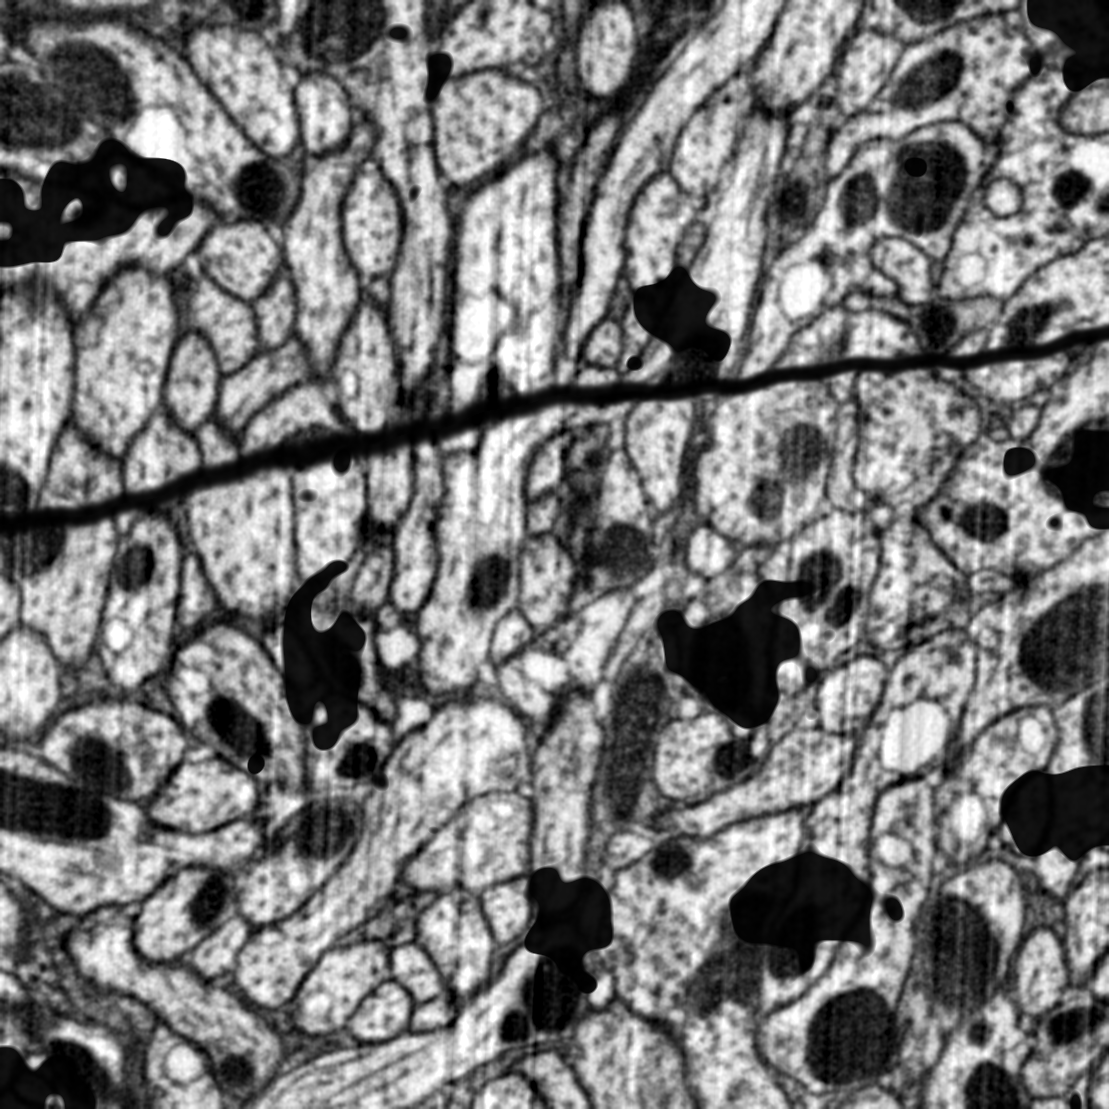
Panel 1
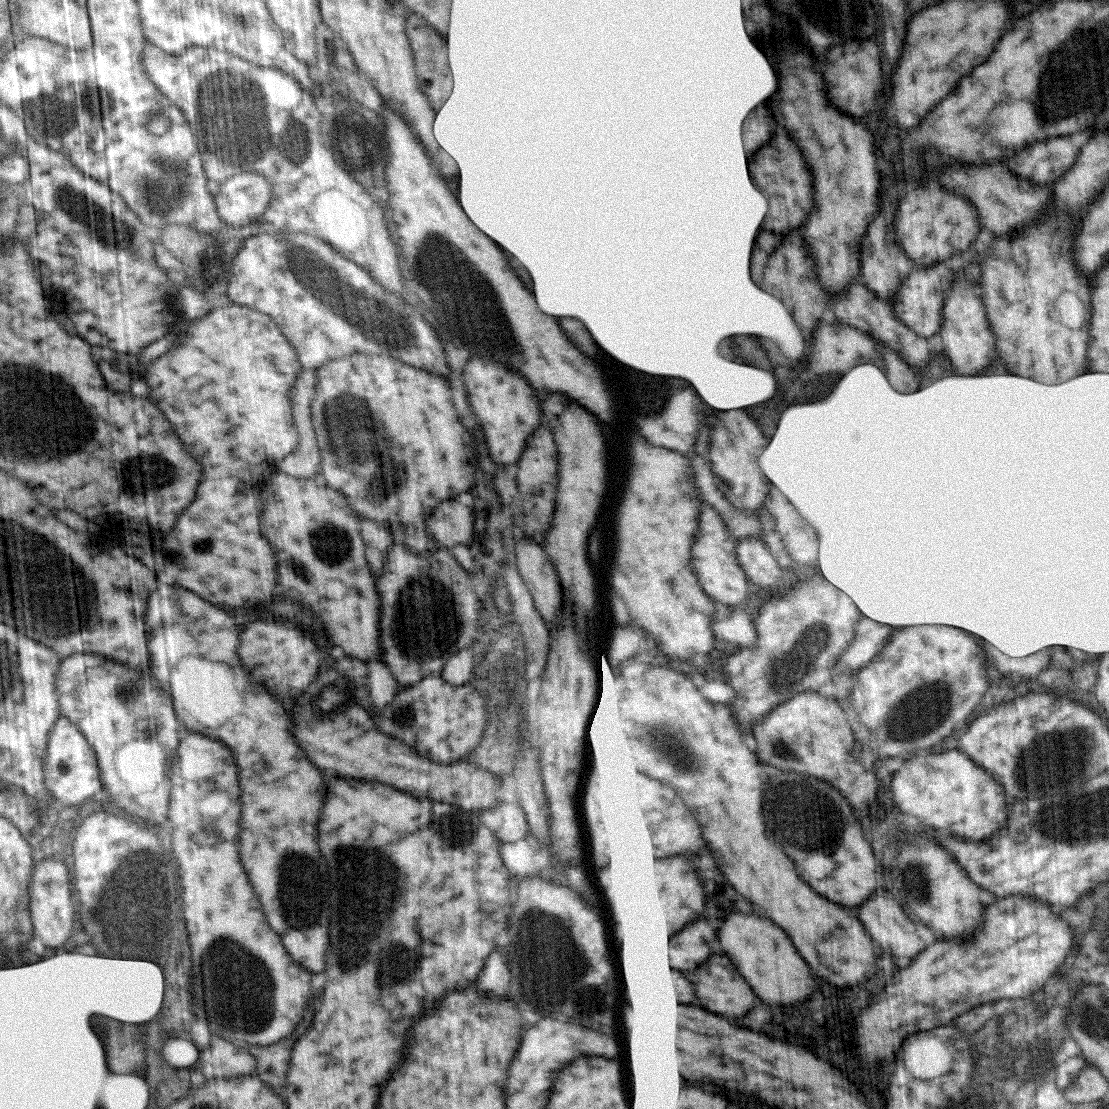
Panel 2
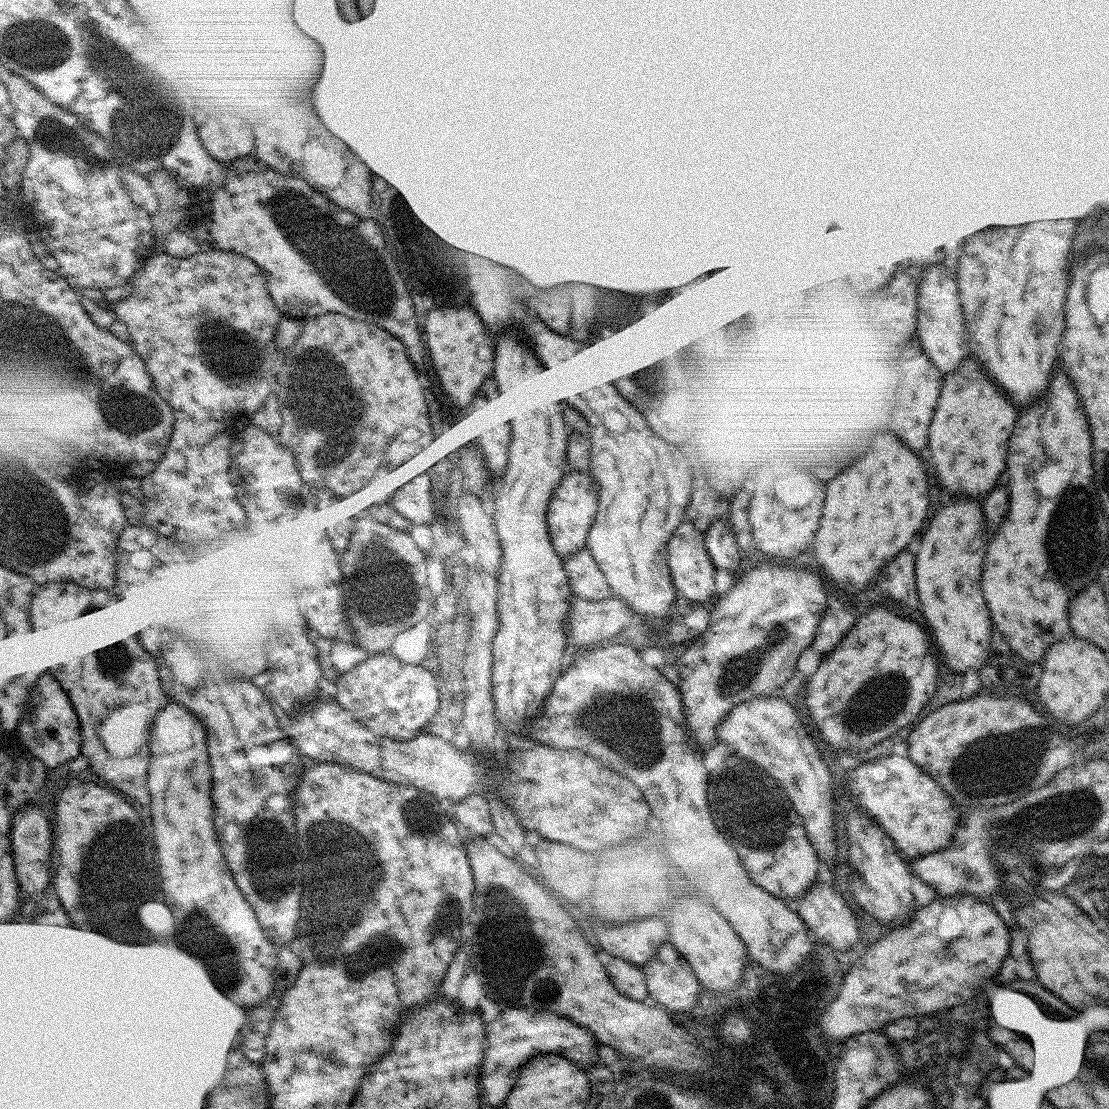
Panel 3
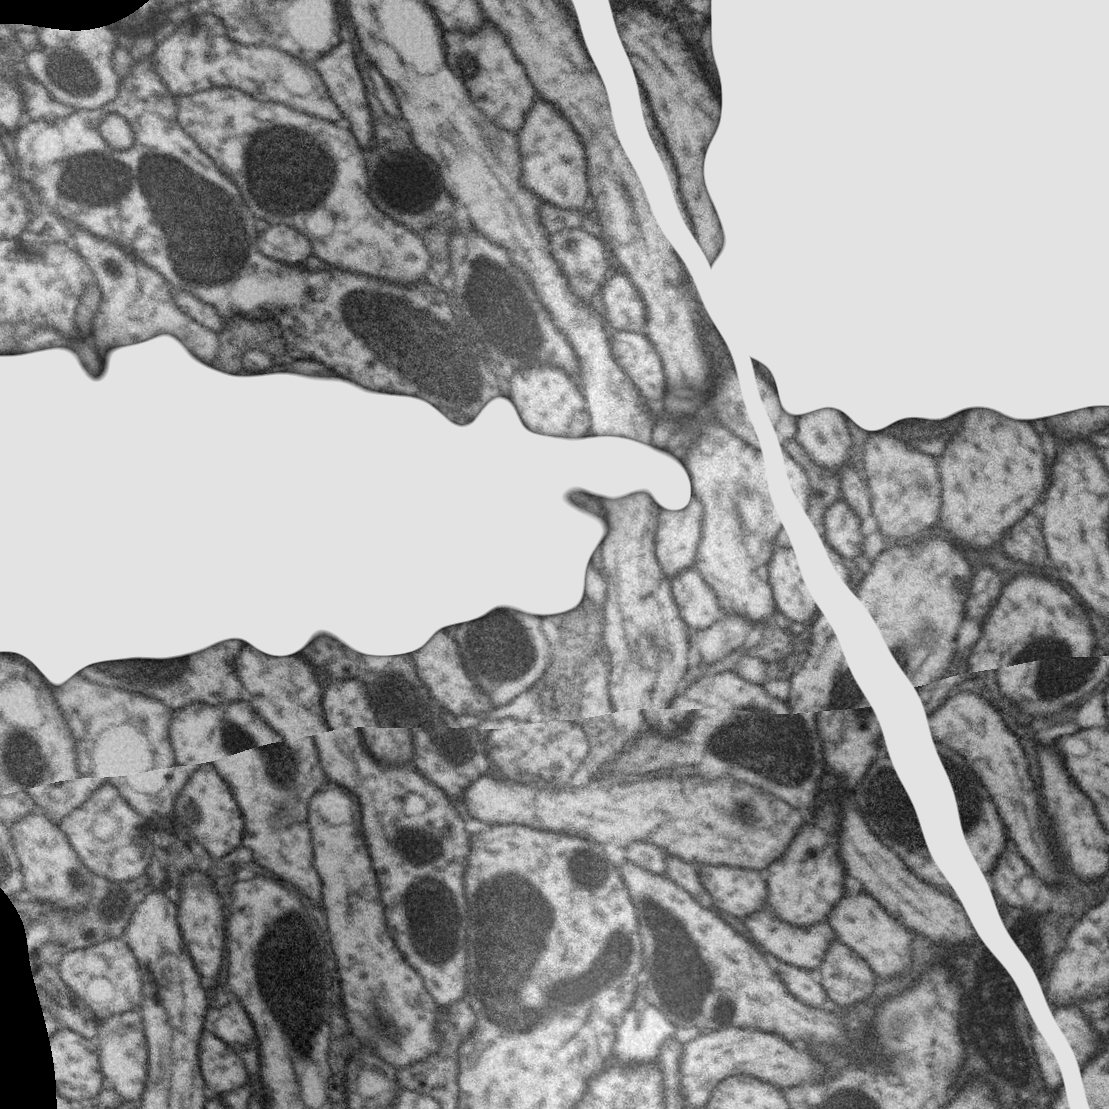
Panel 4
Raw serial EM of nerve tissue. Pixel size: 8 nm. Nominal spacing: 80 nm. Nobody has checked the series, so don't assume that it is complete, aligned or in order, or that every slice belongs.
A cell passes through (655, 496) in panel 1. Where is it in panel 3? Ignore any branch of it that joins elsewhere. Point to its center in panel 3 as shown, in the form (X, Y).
(462, 350)

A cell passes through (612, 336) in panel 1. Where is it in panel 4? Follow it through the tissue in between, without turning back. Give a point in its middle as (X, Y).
(625, 309)

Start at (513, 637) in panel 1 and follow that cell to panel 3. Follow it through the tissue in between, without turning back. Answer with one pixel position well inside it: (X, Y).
(588, 581)

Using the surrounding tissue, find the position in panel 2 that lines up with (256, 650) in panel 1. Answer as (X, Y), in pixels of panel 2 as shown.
(889, 649)

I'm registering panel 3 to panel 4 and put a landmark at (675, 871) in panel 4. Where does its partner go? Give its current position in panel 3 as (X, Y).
(513, 840)

